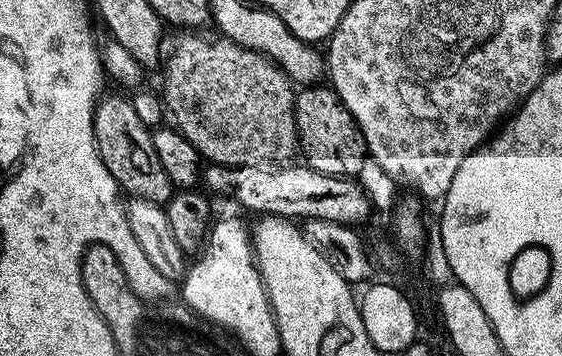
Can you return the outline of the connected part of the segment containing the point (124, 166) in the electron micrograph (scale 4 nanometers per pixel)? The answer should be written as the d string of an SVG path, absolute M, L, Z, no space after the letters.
M105 96L98 100L93 111L93 141L103 159L103 167L107 167L126 194L130 193L130 198L165 203L174 196L171 179L167 179L167 171L163 171L163 163L159 163L159 155L153 146L153 134L139 123L132 100Z

